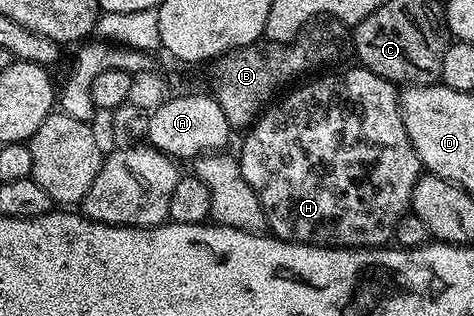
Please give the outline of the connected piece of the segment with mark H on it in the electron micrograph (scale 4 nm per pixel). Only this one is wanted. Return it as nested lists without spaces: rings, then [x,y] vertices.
[[[352,66],[346,71],[339,72],[338,75],[321,75],[318,79],[303,84],[302,87],[294,86],[292,88],[294,91],[290,95],[282,94],[276,102],[266,106],[257,116],[253,126],[244,132],[245,144],[241,147],[241,155],[239,154],[241,172],[247,185],[251,185],[251,189],[255,191],[263,205],[268,230],[276,238],[288,243],[306,243],[312,247],[384,247],[394,238],[397,224],[410,210],[413,202],[413,190],[423,174],[423,168],[411,145],[411,137],[407,137],[398,88],[389,80],[371,73],[366,67]]]

